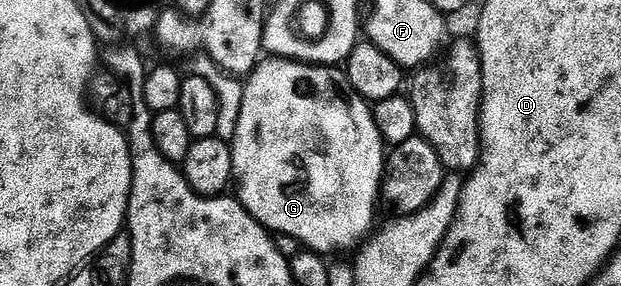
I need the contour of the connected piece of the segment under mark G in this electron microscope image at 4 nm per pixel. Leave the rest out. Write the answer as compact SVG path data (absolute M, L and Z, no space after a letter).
M269 57L262 60L252 73L248 74L244 82L245 94L242 97L242 107L238 113L238 126L235 127L235 135L231 142L233 151L233 179L235 182L236 200L240 201L244 209L254 217L266 229L274 234L286 233L293 236L306 250L322 255L330 255L336 249L349 249L356 241L358 243L366 240L369 228L373 225L373 207L379 203L379 192L381 189L381 174L385 171L385 158L387 146L381 140L381 132L373 122L372 108L365 107L361 117L353 117L349 105L337 93L313 93L308 85L308 77L303 74L304 66L300 62L283 57Z

